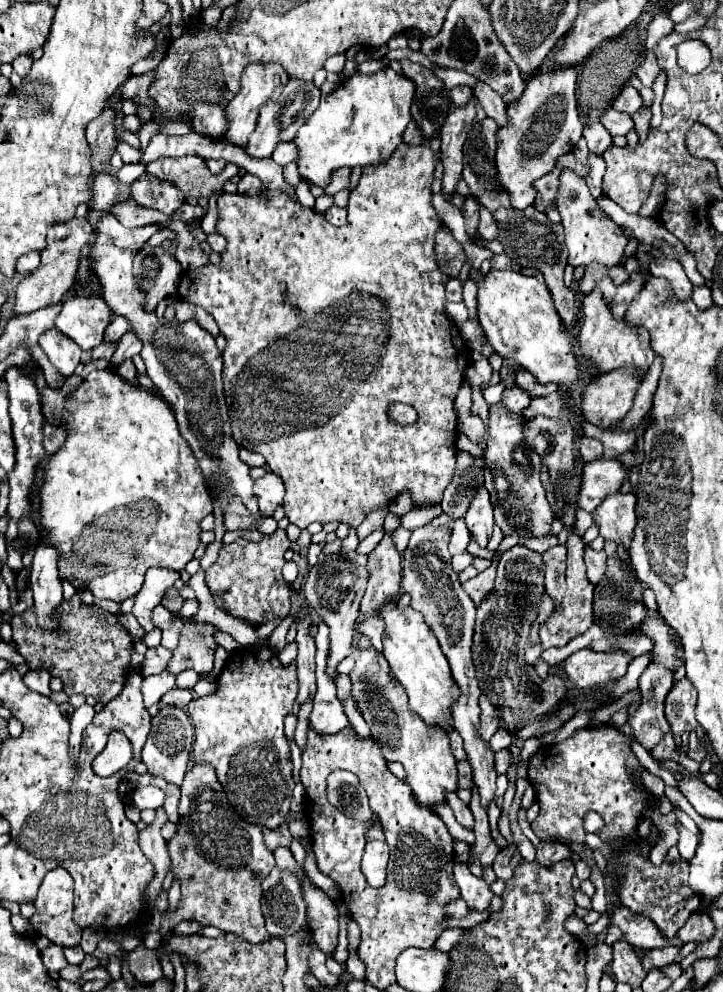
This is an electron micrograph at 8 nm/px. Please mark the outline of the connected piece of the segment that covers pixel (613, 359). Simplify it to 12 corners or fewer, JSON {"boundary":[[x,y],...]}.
{"boundary":[[599,289],[583,299],[583,357],[601,373],[645,367],[647,329],[613,319]]}

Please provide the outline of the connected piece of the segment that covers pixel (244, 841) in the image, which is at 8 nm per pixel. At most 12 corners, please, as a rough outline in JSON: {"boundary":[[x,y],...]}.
{"boundary":[[209,765],[181,785],[167,843],[175,913],[251,943],[269,939],[263,831]]}

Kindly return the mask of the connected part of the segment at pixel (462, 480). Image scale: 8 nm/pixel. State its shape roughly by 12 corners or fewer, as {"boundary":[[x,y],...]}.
{"boundary":[[459,451],[441,509],[465,517],[483,487],[485,459]]}

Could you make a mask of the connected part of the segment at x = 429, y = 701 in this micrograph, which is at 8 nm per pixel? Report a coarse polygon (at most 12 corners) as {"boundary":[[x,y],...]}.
{"boundary":[[387,603],[383,653],[415,711],[445,733],[461,689],[423,615]]}

